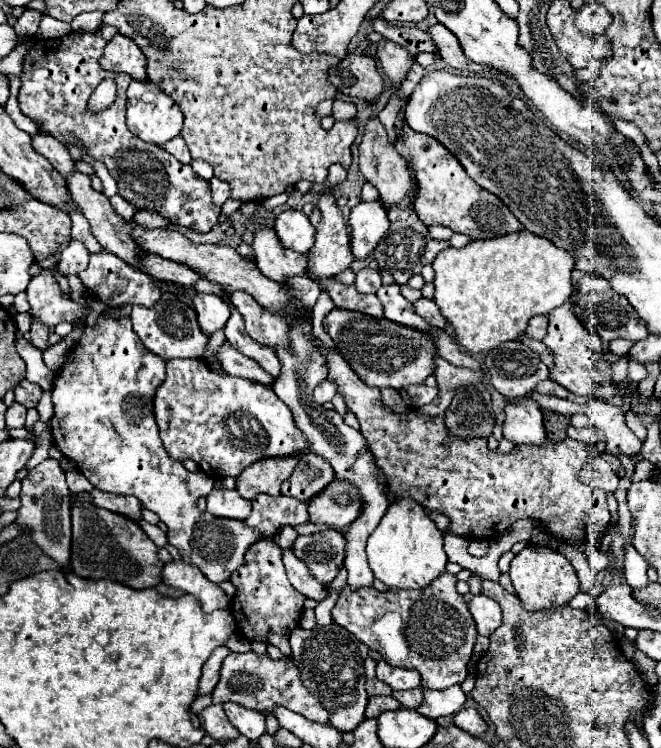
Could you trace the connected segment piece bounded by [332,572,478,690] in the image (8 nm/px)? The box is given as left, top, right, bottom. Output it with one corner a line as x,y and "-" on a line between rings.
444,572
430,586
422,590
388,590
378,592
376,588
362,588
352,592
348,586
340,592
340,598
332,610
332,618
338,626
346,628
350,634
360,638
368,648
382,654
382,658
392,666
418,670
422,676
422,686
432,690
444,690
454,684
462,684
466,678
466,664
472,656
472,646
476,642
476,624
468,614
464,596
456,592
456,576

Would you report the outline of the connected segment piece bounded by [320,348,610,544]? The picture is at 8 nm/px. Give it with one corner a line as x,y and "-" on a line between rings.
320,348
320,352
326,356
326,364
328,364
328,372
330,372
328,378
338,384
338,392
344,396
348,410
352,410
352,412
356,414
356,418
358,418
358,422
360,422
360,432
362,432
362,436
368,440
368,448
370,448
372,454
376,456
376,464
380,464
380,466
384,468
384,474
388,476
392,490
398,494
398,498
414,498
416,502
420,502
420,504
426,506
428,510
434,510
434,512
444,514
444,516
450,520
450,526
448,526
450,534
466,536
466,538
470,538
470,540
492,540
492,538
496,538
498,534
506,532
506,530
508,530
516,520
520,520
520,518
540,520
540,522
544,524
546,532
550,532
554,538
564,540
564,542
568,542
568,544
572,544
574,540
582,540
582,538
586,538
586,540
590,540
590,538
592,538
592,540
598,540
598,538
608,530
610,512
608,512
608,506
606,506
606,492
604,492
602,488
592,488
592,486
586,486
586,484
582,484
582,482
576,480
576,472
582,468
582,464
584,464
586,458
588,458
588,448
586,448
582,442
570,440
570,438
558,440
558,442
546,440
546,442
540,444
540,446
518,444
518,446
514,446
514,450
508,452
508,454
504,454
504,452
500,452
500,450
492,450
492,452
490,452
486,440
456,440
456,436
448,436
448,430
444,428
444,416
434,416
434,418
430,418
430,416
424,416
424,414
418,412
418,410
410,410
410,412
404,412
404,414
392,412
388,406
382,404
380,388
366,386
366,384
352,372
352,368
346,364
346,360
344,360
336,350
324,352
324,350

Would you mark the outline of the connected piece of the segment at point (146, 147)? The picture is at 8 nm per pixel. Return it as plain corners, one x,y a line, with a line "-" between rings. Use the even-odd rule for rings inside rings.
70,32
52,40
38,38
24,56
22,64
22,86
18,92
18,106
22,114
66,146
76,146
80,142
90,158
108,168
112,178
118,182
118,194
132,202
138,210
158,212
180,226
192,228
194,232
210,232
222,212
212,204
210,182
196,176
192,166
178,162
160,146
132,136
126,126
126,88
132,78
128,74
102,70
98,60
104,46
106,40
100,32
-
104,78
112,78
116,82
116,100
108,108
92,112
88,110
88,98

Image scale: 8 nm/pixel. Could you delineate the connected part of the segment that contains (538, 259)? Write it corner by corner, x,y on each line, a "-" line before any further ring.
528,230
512,232
508,236
490,240
472,240
464,248
446,248
436,256
432,266
436,272
434,302
438,304
442,316
454,326
458,344
464,346
468,352
490,352
506,340
518,340
524,334
526,324
532,316
548,316
554,308
562,306
574,292
570,278
574,270
574,256
554,246
550,240
530,234

